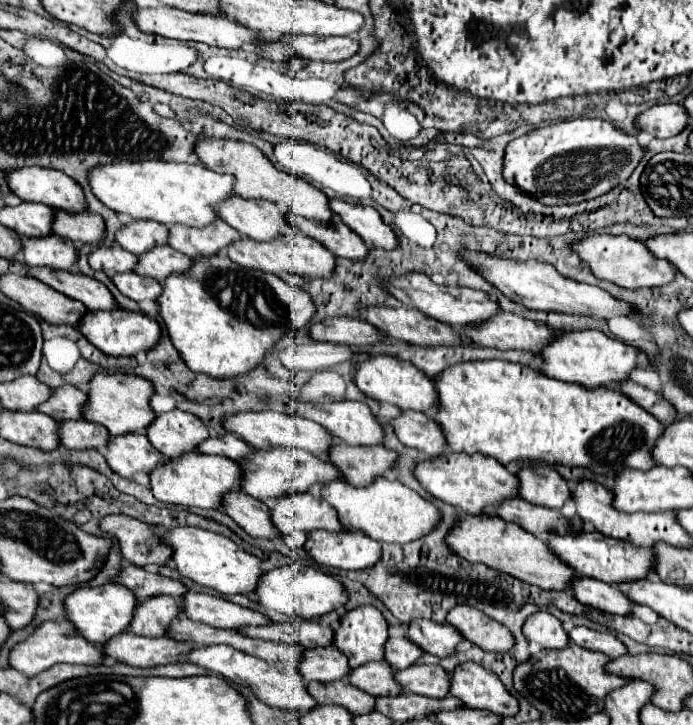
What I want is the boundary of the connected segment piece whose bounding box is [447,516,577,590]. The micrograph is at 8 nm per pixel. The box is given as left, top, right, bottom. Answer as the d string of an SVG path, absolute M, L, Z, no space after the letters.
M465 516L461 524L447 536L447 540L453 552L457 552L461 558L469 562L481 562L493 570L511 574L513 578L543 590L567 590L567 586L571 586L577 578L577 572L561 558L557 558L543 538L533 536L519 524L509 524L501 518L481 520L481 516Z

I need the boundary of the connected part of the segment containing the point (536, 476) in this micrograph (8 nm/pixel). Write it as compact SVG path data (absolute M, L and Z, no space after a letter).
M551 466L523 468L517 476L521 478L521 498L531 504L559 510L571 498L571 486Z

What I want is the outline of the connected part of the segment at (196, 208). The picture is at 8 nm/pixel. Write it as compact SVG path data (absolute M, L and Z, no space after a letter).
M121 162L95 168L89 176L91 190L111 210L131 220L155 220L161 224L185 224L191 228L205 228L219 220L217 206L235 196L235 178L219 174L203 164L177 162Z

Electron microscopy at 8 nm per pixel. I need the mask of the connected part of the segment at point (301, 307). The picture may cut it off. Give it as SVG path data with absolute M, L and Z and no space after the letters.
M229 258L195 260L187 274L169 276L163 282L163 294L157 304L161 308L159 314L167 326L167 332L185 364L193 372L207 374L217 380L237 378L257 368L273 352L275 344L287 336L289 328L297 332L299 328L307 326L317 312L311 296L305 290L291 286L279 276L241 268Z

